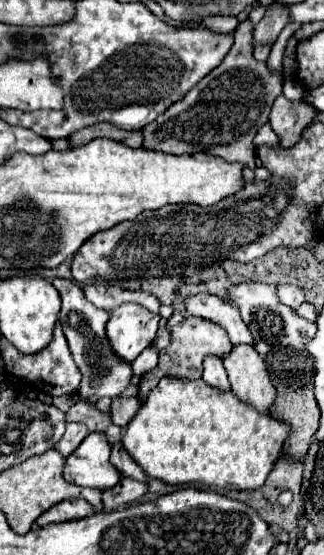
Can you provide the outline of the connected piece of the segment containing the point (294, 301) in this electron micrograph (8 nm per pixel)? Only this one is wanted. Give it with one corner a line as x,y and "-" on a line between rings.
278,284
276,294
278,294
280,302
290,306
290,308
298,308
304,302
304,292
292,284

